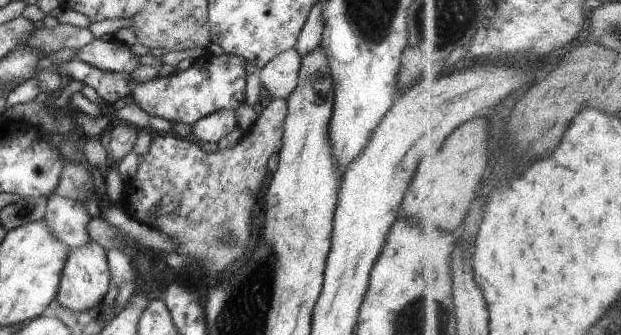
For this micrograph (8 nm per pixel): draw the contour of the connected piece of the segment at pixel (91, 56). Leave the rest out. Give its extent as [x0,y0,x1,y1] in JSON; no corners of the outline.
[72,37,139,75]

